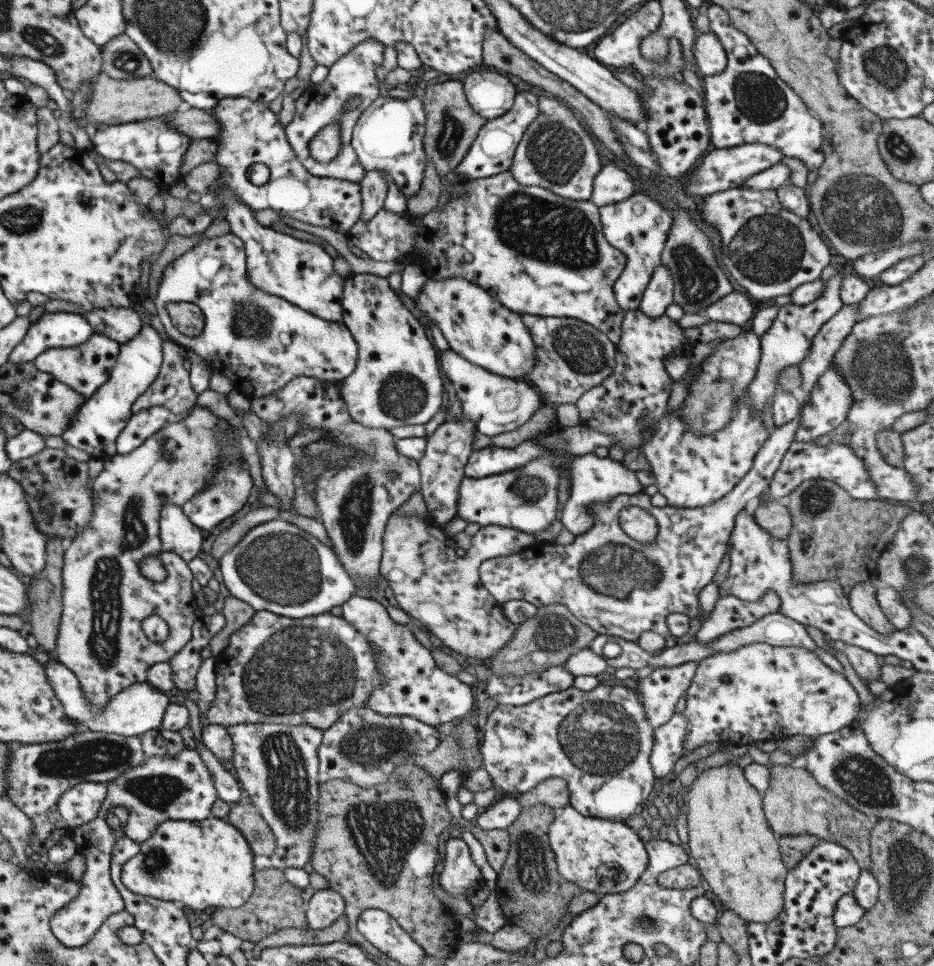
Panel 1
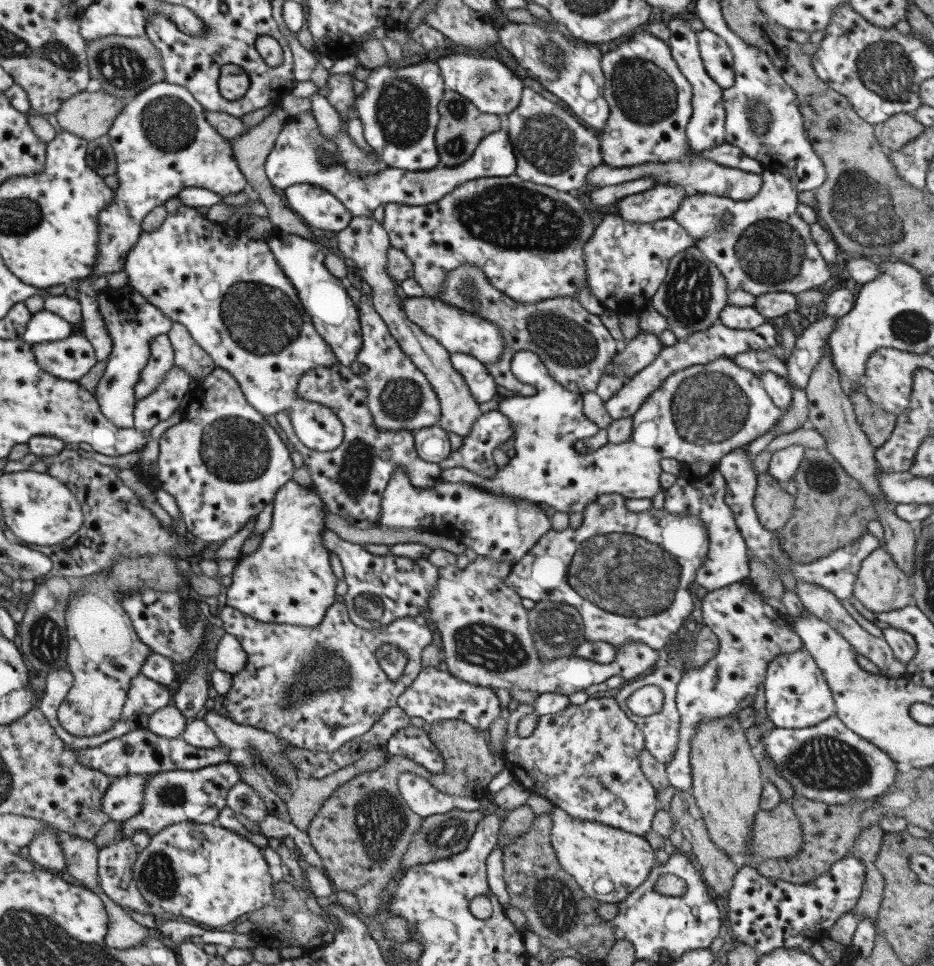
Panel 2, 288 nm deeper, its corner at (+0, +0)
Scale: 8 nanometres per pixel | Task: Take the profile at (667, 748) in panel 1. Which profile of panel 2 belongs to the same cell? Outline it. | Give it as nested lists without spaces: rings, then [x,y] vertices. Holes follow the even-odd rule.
[[[731,584],[729,588],[713,590],[707,592],[701,606],[701,622],[705,628],[709,628],[715,638],[719,640],[717,644],[717,654],[703,664],[701,668],[695,670],[685,670],[681,682],[677,684],[675,690],[675,706],[677,706],[677,716],[679,716],[679,730],[677,730],[677,750],[673,752],[671,760],[665,762],[667,778],[669,784],[689,792],[691,790],[691,740],[697,736],[697,730],[701,724],[713,724],[715,720],[721,722],[727,718],[733,708],[745,698],[747,694],[755,696],[755,686],[765,680],[767,676],[767,664],[781,656],[781,654],[793,654],[793,650],[799,650],[801,638],[791,634],[785,618],[763,604],[759,594],[751,588],[747,592],[741,584]]]

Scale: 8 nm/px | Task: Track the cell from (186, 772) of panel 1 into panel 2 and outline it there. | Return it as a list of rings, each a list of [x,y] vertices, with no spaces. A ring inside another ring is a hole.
[[[221,762],[213,766],[205,766],[201,770],[169,770],[169,772],[157,772],[147,776],[143,786],[143,804],[137,816],[121,822],[121,830],[115,840],[133,838],[137,834],[157,834],[165,826],[177,824],[177,822],[199,822],[199,824],[211,824],[219,816],[219,812],[227,806],[227,792],[231,786],[239,782],[239,772],[233,764]]]

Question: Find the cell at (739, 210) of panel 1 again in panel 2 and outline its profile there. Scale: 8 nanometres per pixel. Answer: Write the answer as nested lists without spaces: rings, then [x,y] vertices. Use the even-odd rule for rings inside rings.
[[[765,168],[761,174],[761,190],[751,200],[729,200],[723,196],[709,196],[709,194],[695,194],[683,200],[683,204],[677,208],[677,212],[671,216],[681,224],[689,238],[695,240],[695,248],[699,248],[701,256],[711,260],[723,274],[727,282],[727,292],[733,292],[737,288],[753,294],[755,298],[763,294],[799,294],[803,290],[819,288],[829,280],[829,268],[827,260],[821,258],[817,246],[811,240],[809,224],[797,214],[797,190],[793,190],[791,180],[785,176],[779,176],[777,172],[771,172]]]

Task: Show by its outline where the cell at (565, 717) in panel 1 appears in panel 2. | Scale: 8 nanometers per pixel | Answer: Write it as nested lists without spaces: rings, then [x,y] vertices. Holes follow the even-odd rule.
[[[591,698],[585,704],[569,704],[565,710],[539,716],[537,726],[531,736],[515,736],[517,722],[531,712],[531,704],[519,704],[513,712],[505,712],[505,740],[501,760],[505,770],[511,772],[513,780],[523,784],[533,796],[543,796],[555,804],[555,808],[565,810],[575,820],[587,820],[597,824],[607,824],[635,836],[645,836],[651,830],[653,814],[657,812],[657,792],[651,782],[641,772],[639,754],[645,750],[645,738],[641,730],[625,718],[625,712],[619,708],[615,698]]]

